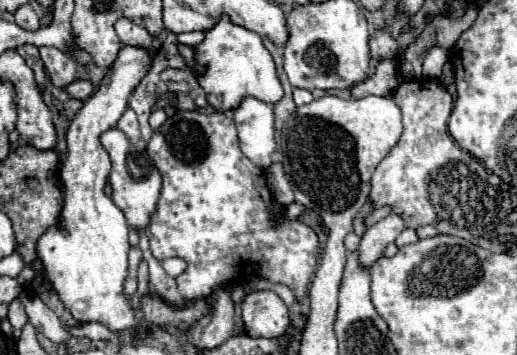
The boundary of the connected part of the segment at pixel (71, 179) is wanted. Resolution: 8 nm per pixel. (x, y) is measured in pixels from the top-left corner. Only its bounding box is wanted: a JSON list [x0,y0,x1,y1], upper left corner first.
[38,45,152,331]

